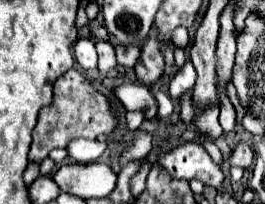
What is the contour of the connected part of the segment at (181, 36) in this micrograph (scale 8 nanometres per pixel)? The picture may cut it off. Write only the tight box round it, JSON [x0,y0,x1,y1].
[173,27,189,49]

